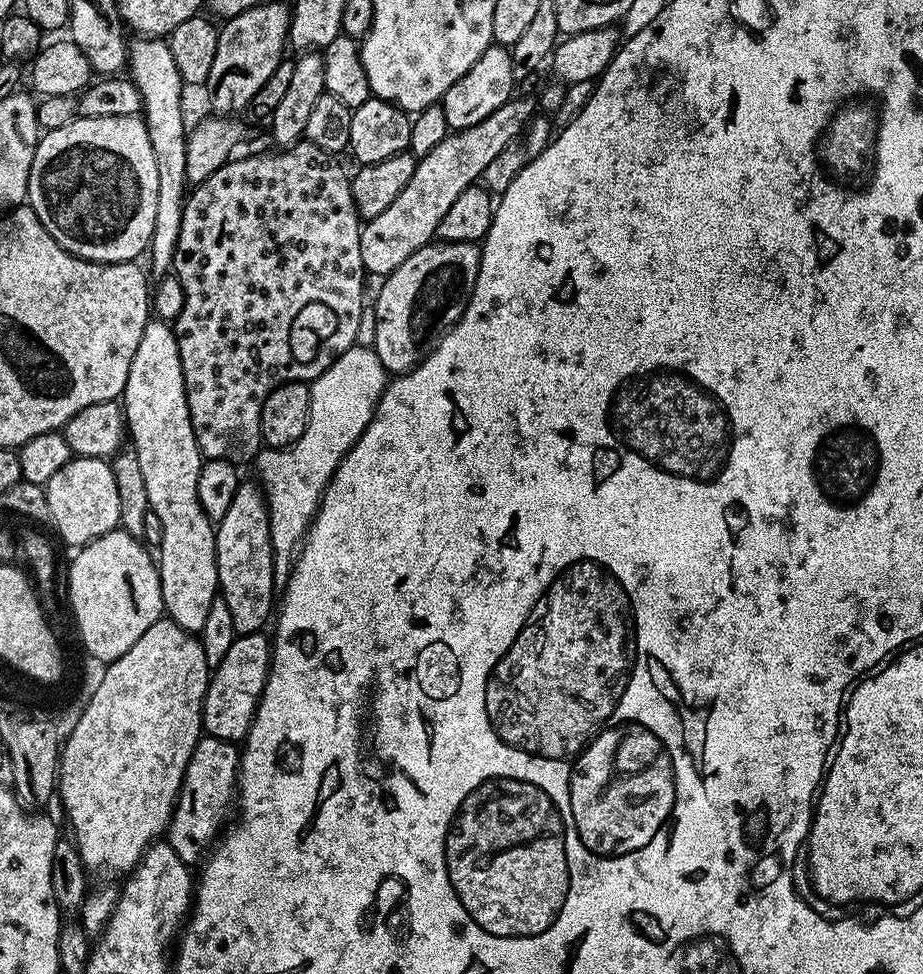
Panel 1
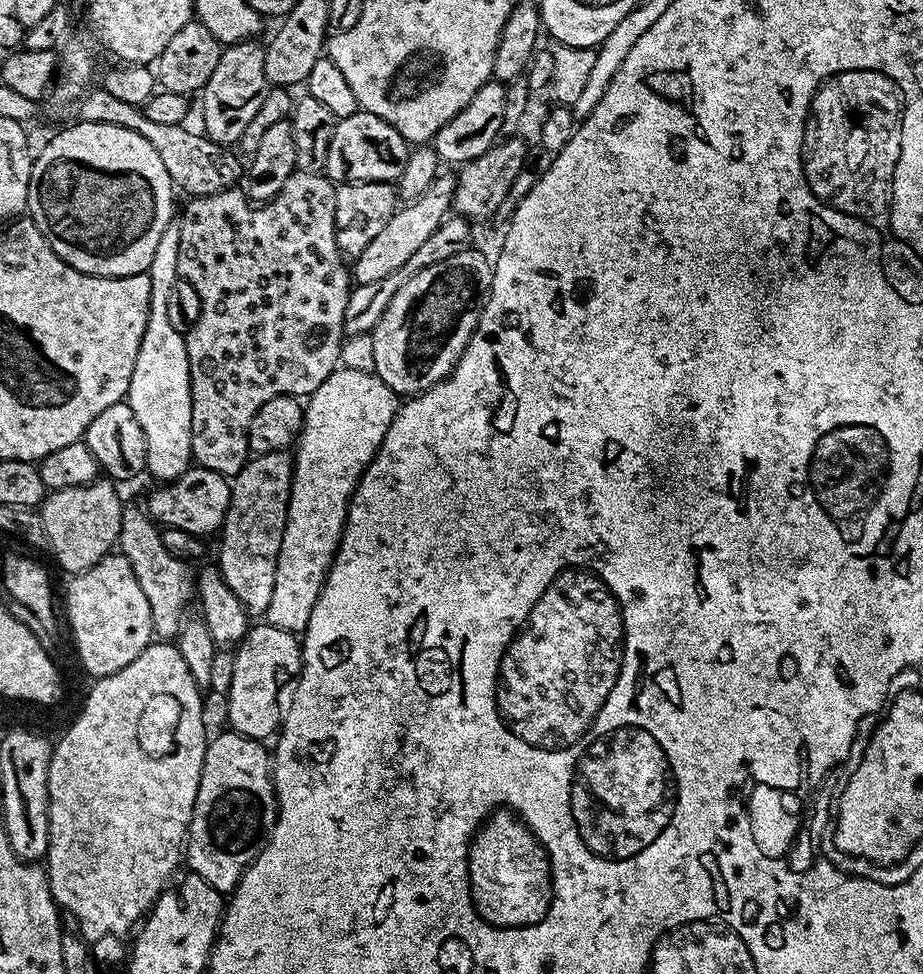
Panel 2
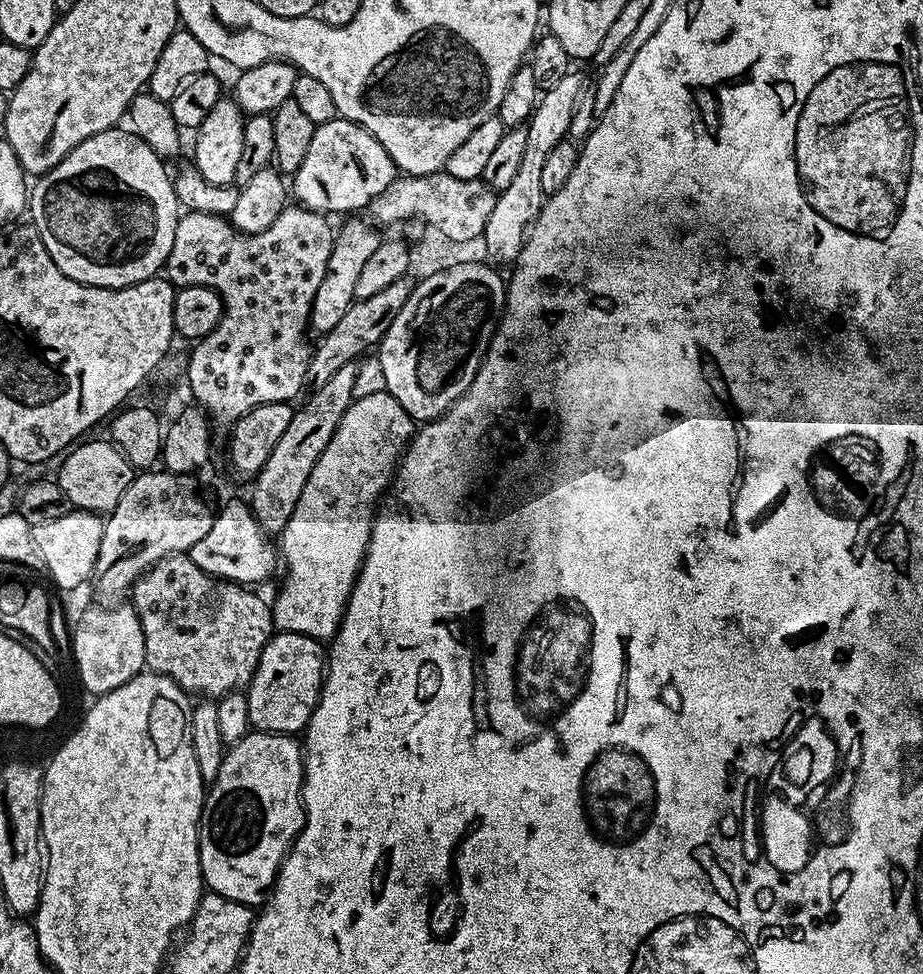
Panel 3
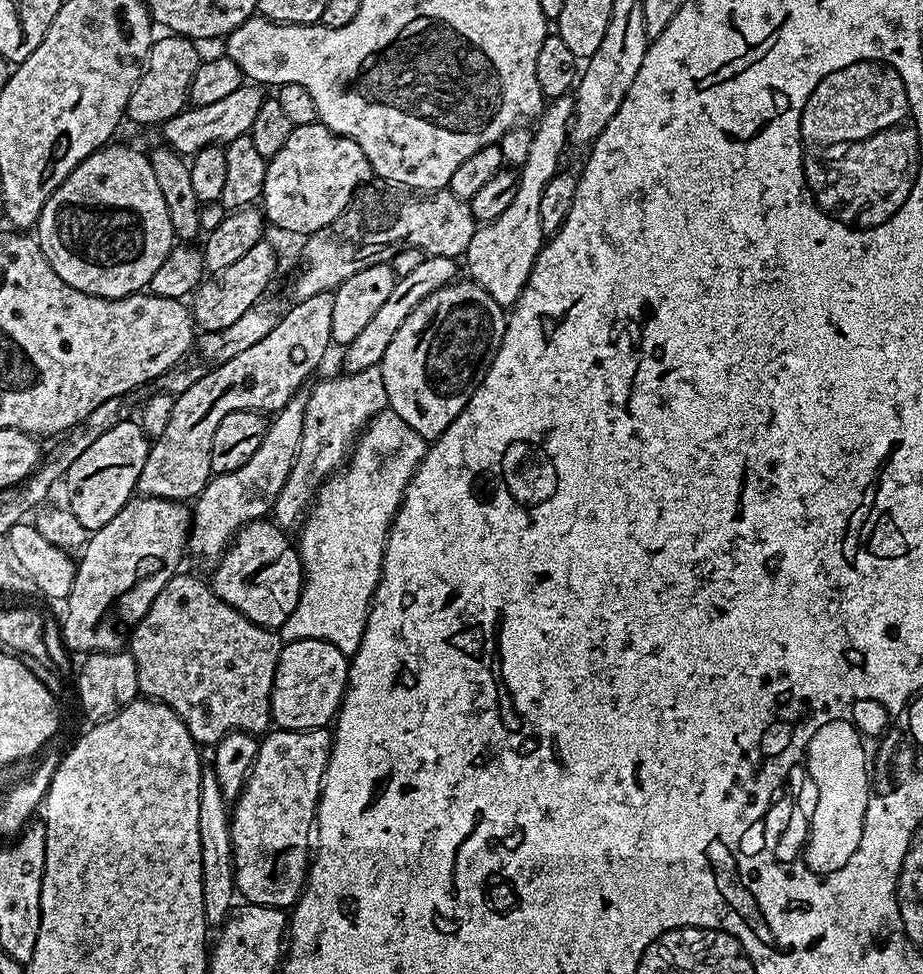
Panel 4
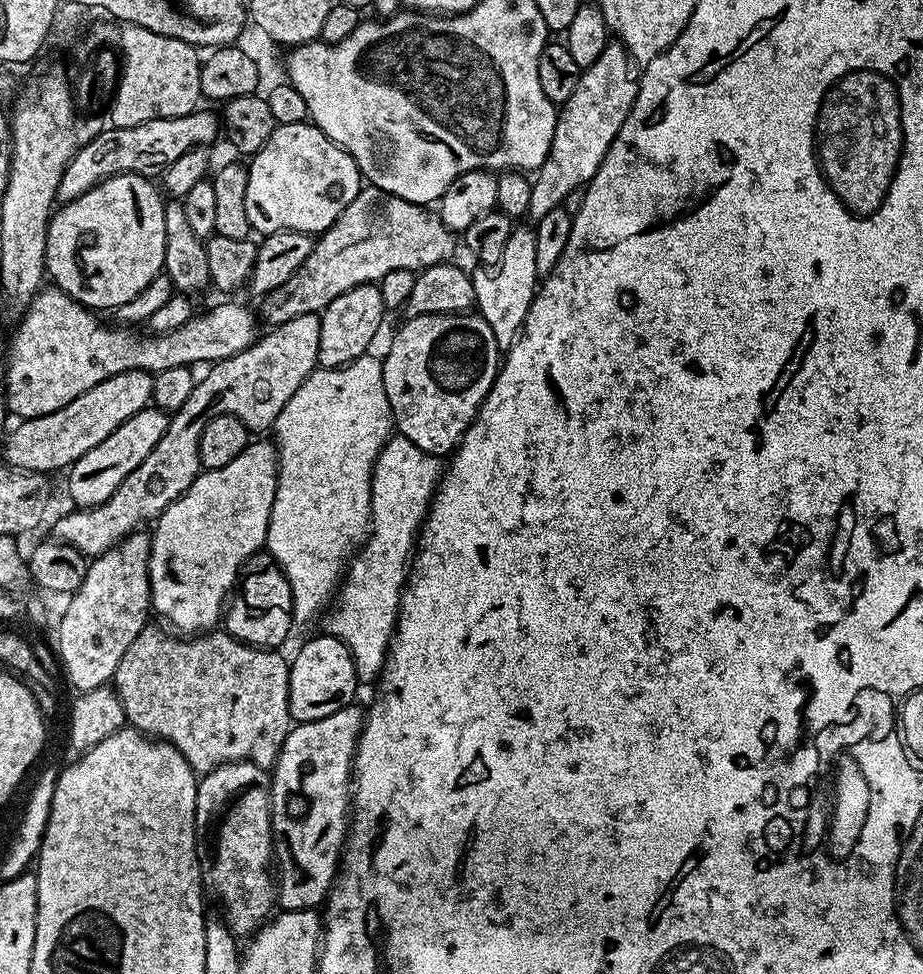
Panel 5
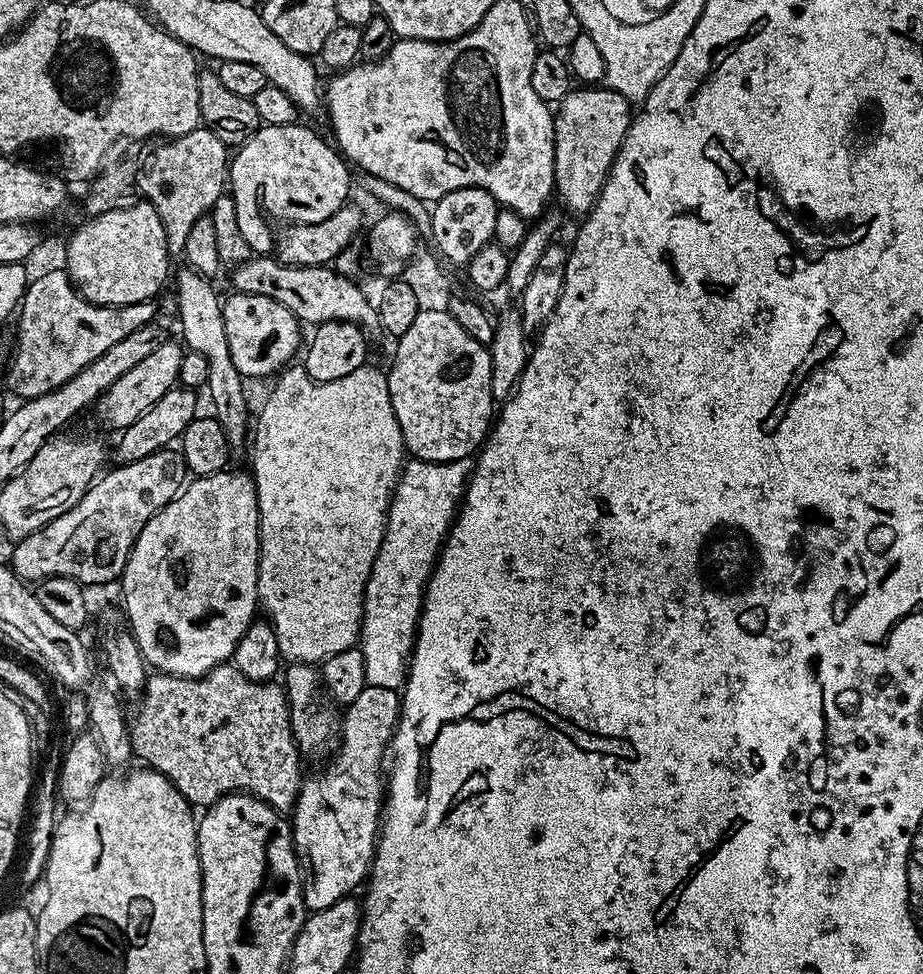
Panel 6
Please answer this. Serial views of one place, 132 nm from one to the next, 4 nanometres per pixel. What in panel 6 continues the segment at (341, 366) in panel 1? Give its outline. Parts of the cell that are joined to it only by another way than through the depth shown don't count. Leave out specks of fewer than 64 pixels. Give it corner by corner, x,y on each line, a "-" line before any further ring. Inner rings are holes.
467,456
450,462
430,462
429,460
409,459
400,470
400,479
392,493
392,503
388,506
388,521
384,527
382,546
370,578
364,587
364,616
360,620
358,647
366,662
366,684
386,686
386,690
403,689
408,678
408,665
412,662
412,648
416,644
416,627
420,625
420,610
424,607
424,588
436,567
440,549
448,539
448,532
458,515
458,509
468,489
474,460

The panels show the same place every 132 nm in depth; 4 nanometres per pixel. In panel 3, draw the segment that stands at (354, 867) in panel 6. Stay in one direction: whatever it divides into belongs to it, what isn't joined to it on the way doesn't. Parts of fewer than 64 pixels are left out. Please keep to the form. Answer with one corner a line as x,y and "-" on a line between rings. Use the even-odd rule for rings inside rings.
250,730
246,734
246,738
242,738
237,744
231,745
222,758
222,767
218,769
218,778
214,778
207,785
204,809
200,812
200,865
202,866
205,889
209,892
217,892
222,898
230,898
230,902
238,902
249,906
263,905
276,883
276,877
280,874
280,864
284,861
284,857
287,856
293,840
300,835
300,831
304,828
306,813
304,811
303,795
304,750
301,741
295,735

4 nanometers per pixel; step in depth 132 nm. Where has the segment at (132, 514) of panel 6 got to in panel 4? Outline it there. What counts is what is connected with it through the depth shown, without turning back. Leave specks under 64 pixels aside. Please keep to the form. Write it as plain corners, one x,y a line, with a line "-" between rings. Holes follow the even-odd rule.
331,292
314,294
314,298
306,298
293,303
293,308
288,313
277,319
274,330
262,338
262,342
254,342
254,346
242,350
230,362
222,362
206,378
198,378
190,390
186,390
176,397
174,410
170,414
170,422
161,436
151,441
146,466
142,466
142,474
136,483
136,492
141,496
166,498
181,502
191,501
199,496
204,485
212,479
214,473
210,466
210,446
214,442
214,430
218,430
218,422
226,418
226,414
235,412
259,412
261,414
275,414
281,412
294,398
294,394
309,382
308,375
319,366
332,346
333,310
334,300

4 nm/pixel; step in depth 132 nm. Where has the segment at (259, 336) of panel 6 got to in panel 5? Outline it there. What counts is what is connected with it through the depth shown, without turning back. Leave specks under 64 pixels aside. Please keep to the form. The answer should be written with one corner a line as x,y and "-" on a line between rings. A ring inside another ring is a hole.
55,286
41,287
15,325
16,333
8,344
8,365
4,368
2,396
7,400
9,413
13,417
45,416
54,410
62,410
62,406
74,402
78,394
86,394
86,390
98,386
98,382
106,382
106,378
114,378
114,374
122,374
126,370
155,374
170,370
170,366
197,366
203,360
225,360
246,350
258,339
256,316
244,304
220,304
217,308
210,309
205,316
193,315
192,320
178,330
147,334
148,336
139,336
136,330
128,326
111,328
96,316
99,315
93,309
71,300
62,289

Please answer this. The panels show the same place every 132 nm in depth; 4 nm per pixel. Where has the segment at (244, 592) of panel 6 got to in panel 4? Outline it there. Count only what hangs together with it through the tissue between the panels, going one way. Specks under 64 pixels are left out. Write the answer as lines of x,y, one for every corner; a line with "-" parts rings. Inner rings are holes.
307,387
297,390
294,398
286,402
284,409
268,420
266,438
262,438
262,446
254,450
254,455
242,462
238,470
213,475
199,496
195,497
186,545
191,555
193,552
196,556
219,557
240,529
245,528
251,520
263,520
271,513
274,502
282,486
286,486
286,478
290,478
290,470
300,455
302,426
309,393

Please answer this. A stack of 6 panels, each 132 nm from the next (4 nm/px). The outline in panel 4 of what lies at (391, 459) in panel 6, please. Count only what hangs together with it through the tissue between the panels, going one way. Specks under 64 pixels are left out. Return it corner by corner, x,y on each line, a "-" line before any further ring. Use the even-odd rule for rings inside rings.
379,367
339,375
315,387
313,385
308,395
300,455
270,513
271,519
285,530
291,529
291,524
296,526
301,523
322,481
340,471
366,425
388,408
386,386

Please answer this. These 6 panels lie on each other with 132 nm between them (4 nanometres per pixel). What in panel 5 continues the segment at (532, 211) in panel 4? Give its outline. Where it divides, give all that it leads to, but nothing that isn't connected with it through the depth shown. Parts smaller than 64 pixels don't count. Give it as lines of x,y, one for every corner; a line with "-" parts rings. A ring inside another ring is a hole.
513,227
510,239
502,249
502,258
498,258
498,262
493,264
480,264
470,272
476,299
475,311
490,325
490,330
494,330
494,342
498,342
502,350
511,348
519,336
532,299
538,291
538,277
534,266
535,237
535,231
531,227

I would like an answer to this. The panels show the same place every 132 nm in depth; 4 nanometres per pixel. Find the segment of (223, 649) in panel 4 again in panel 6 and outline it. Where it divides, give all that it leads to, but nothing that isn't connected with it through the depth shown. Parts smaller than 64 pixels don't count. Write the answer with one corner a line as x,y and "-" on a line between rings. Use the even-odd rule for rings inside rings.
232,663
227,664
219,664
217,668
214,670
210,670
204,676
195,676
194,678
186,678
185,676
168,676
165,672
156,672
155,674
149,675
147,679
144,681
144,691
142,693
142,701
144,700
144,705
140,708
140,717
135,721
134,719
129,723
128,726
128,734
132,738
132,750
133,753
137,757
141,756
143,763
147,765
147,767
160,772
172,783
175,788
178,789
180,793
183,794
188,799
189,804
193,806
207,806
209,804
213,804
214,802
218,802
223,796
229,796
231,792
246,792
250,796
256,796
259,800
266,801
270,807
276,809
277,812
284,814
289,810
296,807
296,799
298,798
298,794
300,793
300,785
302,783
302,775
300,776
300,763
302,763
302,757
300,754
299,748
296,746
296,739
294,738
294,734
292,733
292,711
288,708
288,693
284,691
283,687
279,683
276,682
265,682
262,684
255,684
250,678
246,678
246,674
242,674

